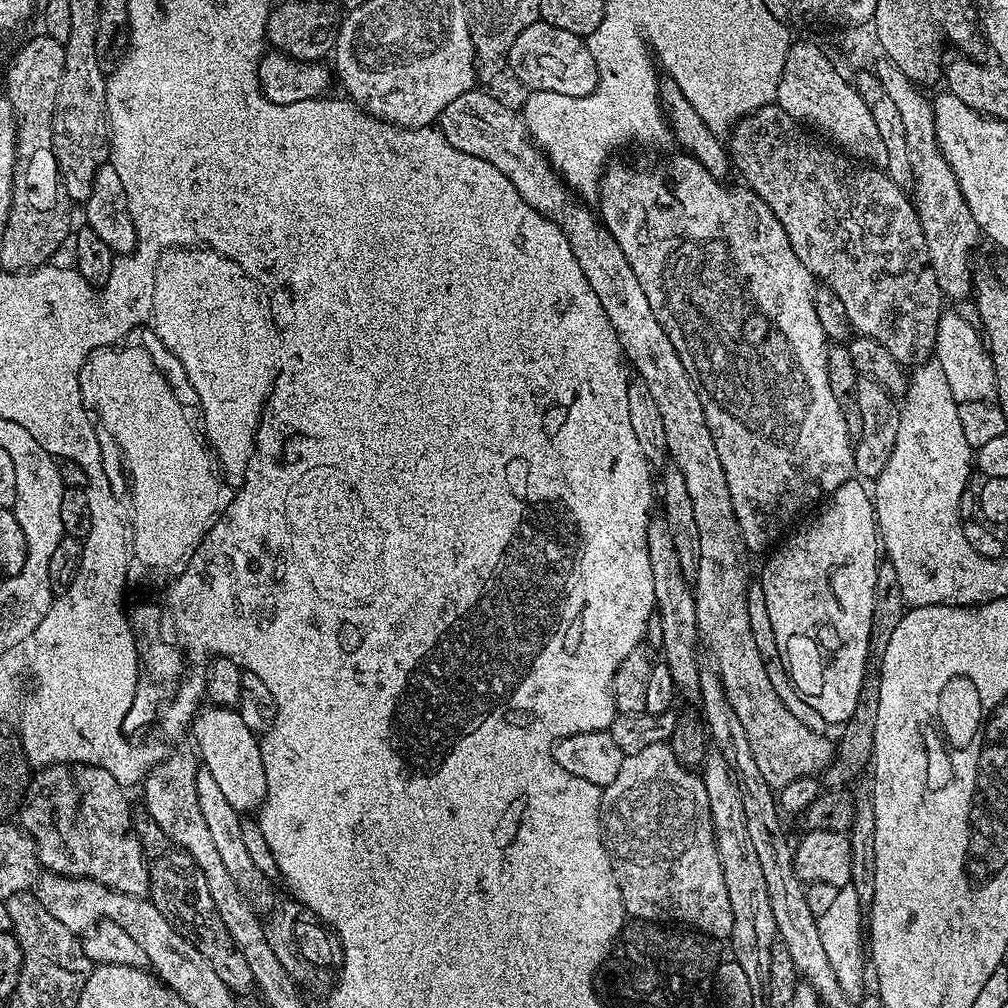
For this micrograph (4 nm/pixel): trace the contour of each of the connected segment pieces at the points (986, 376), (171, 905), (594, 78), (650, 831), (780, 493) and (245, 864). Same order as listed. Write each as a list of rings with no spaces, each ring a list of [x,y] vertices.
[[[945,310],[938,318],[938,334],[936,335],[936,351],[934,360],[942,366],[946,374],[947,384],[958,404],[971,400],[996,399],[996,379],[994,378],[994,362],[988,352],[988,345],[981,329],[972,324],[960,312]]]
[[[147,814],[135,817],[136,833],[142,842],[144,858],[148,861],[148,891],[155,908],[183,932],[186,939],[195,944],[198,954],[214,966],[218,978],[226,982],[226,986],[234,994],[253,991],[250,966],[246,966],[246,958],[242,958],[242,950],[230,938],[226,930],[226,922],[222,922],[222,914],[218,914],[218,906],[214,906],[214,898],[210,898],[210,886],[206,886],[206,878],[202,870],[190,858],[186,850],[182,850],[172,841]]]
[[[543,22],[526,26],[526,30],[514,38],[514,46],[508,51],[507,70],[533,92],[588,96],[598,86],[598,66],[590,54],[587,39]]]
[[[658,742],[625,755],[617,778],[601,791],[600,836],[629,917],[652,923],[682,922],[681,925],[691,926],[718,942],[731,937],[733,908],[718,858],[705,782],[697,771],[678,760],[669,743]]]
[[[687,154],[679,155],[668,164],[668,181],[664,181],[664,176],[660,172],[647,172],[644,168],[631,168],[628,164],[609,163],[600,179],[598,215],[604,227],[614,238],[614,242],[622,246],[622,254],[626,254],[626,262],[630,262],[630,270],[634,270],[634,274],[638,277],[638,282],[642,285],[642,291],[646,293],[646,298],[650,301],[650,307],[654,310],[658,322],[662,322],[662,330],[666,330],[666,338],[674,342],[674,350],[678,350],[678,358],[682,358],[682,366],[686,366],[686,374],[690,374],[690,378],[696,384],[698,394],[702,398],[702,410],[710,426],[710,434],[714,434],[714,446],[718,446],[718,458],[722,461],[722,470],[726,470],[726,486],[730,486],[730,498],[744,544],[749,553],[756,554],[764,551],[767,553],[785,535],[784,527],[803,508],[811,509],[817,502],[823,501],[836,492],[838,486],[853,479],[856,471],[854,442],[848,437],[846,418],[834,398],[834,390],[830,390],[828,373],[830,341],[818,322],[818,310],[814,310],[816,293],[814,278],[808,273],[806,266],[798,262],[798,254],[794,254],[794,246],[790,246],[790,238],[786,238],[786,230],[782,230],[782,222],[774,218],[766,202],[756,200],[754,203],[753,197],[747,191],[731,192],[730,189],[723,188],[720,185],[723,183],[717,177],[710,175],[694,157]]]
[[[203,766],[197,767],[196,781],[198,782],[198,806],[202,810],[202,818],[206,822],[207,828],[214,841],[214,846],[218,849],[218,855],[226,865],[226,870],[230,873],[230,878],[234,878],[234,886],[242,892],[248,899],[253,909],[268,910],[273,907],[274,895],[272,896],[273,885],[263,876],[261,870],[254,866],[253,859],[245,847],[242,838],[243,819],[241,813],[230,806],[229,800],[222,794],[222,789],[217,785],[215,778]]]

